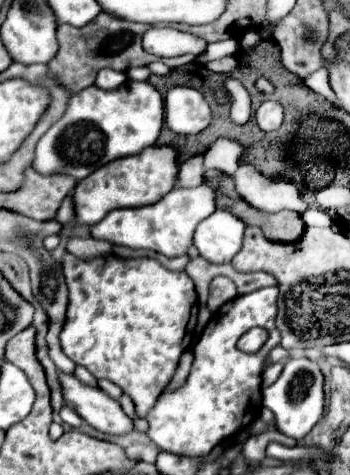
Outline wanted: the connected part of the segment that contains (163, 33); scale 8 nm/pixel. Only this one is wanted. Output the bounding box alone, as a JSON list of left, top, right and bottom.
[143,28,207,56]

